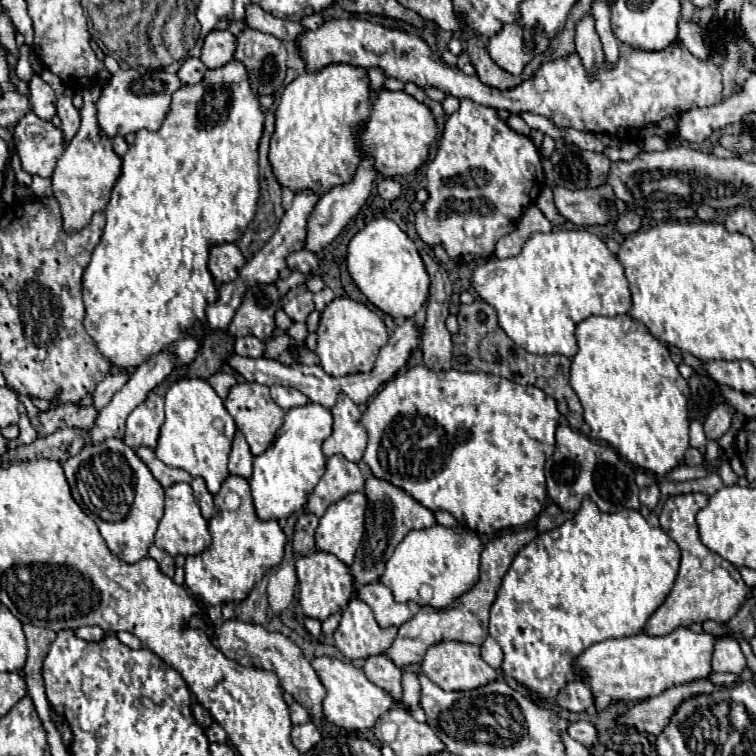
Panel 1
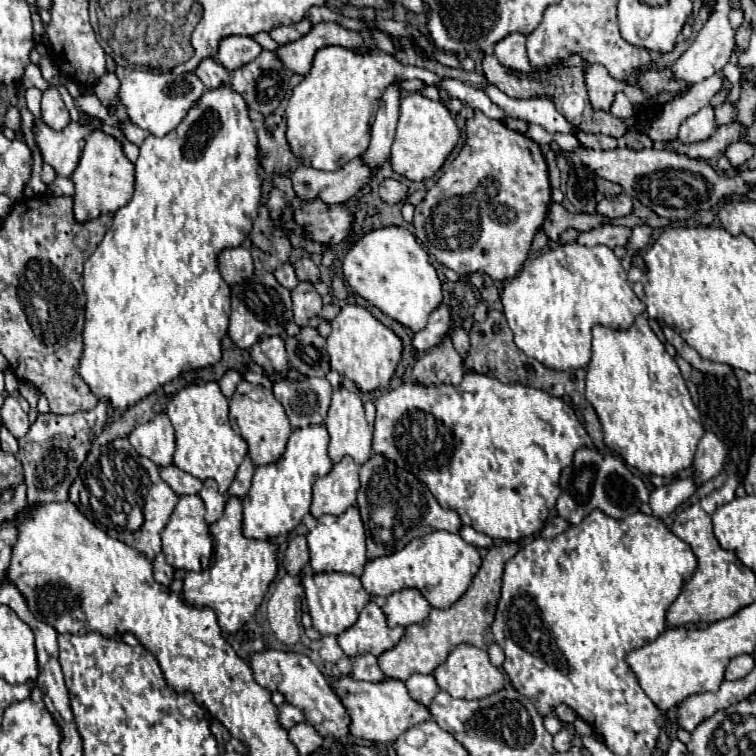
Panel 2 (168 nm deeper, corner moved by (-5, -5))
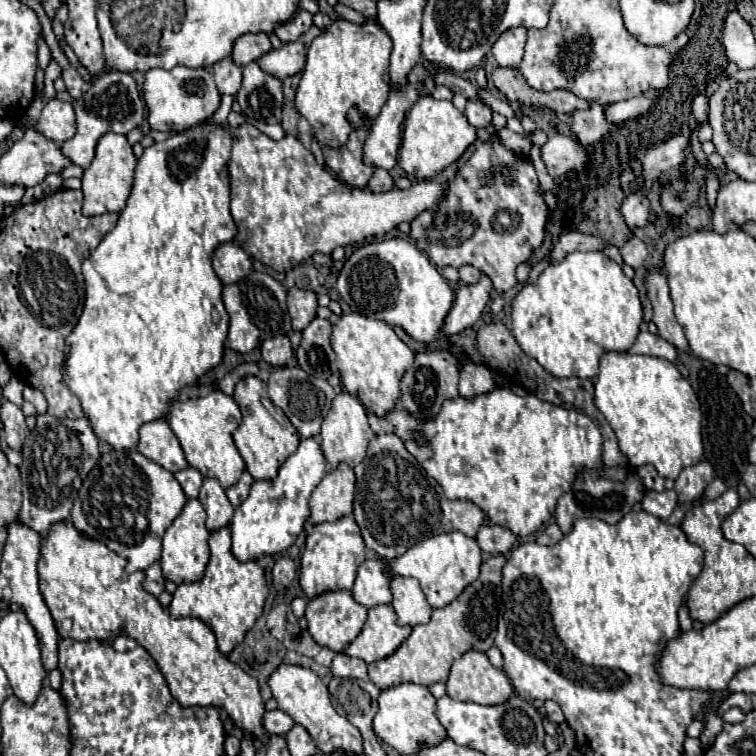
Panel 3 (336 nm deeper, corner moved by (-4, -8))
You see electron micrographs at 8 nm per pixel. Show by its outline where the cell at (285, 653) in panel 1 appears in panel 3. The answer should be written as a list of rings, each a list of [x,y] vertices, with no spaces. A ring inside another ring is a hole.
[[[283,663],[269,677],[269,687],[273,691],[273,697],[279,703],[279,709],[287,711],[287,715],[291,715],[295,723],[303,725],[323,753],[334,751],[347,751],[347,753],[359,753],[359,755],[363,753],[363,739],[359,729],[355,729],[345,717],[341,717],[333,709],[331,699],[327,695],[327,687],[311,669]]]

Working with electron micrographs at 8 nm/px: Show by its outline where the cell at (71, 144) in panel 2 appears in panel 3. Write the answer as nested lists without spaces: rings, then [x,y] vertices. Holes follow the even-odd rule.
[[[109,71],[101,77],[97,77],[95,83],[89,87],[89,91],[83,93],[83,97],[75,103],[75,113],[77,113],[77,133],[73,139],[65,141],[61,145],[61,149],[75,165],[81,165],[85,169],[91,165],[97,141],[109,131],[125,135],[131,129],[141,127],[145,121],[147,107],[143,103],[143,97],[139,93],[135,79],[129,73]]]

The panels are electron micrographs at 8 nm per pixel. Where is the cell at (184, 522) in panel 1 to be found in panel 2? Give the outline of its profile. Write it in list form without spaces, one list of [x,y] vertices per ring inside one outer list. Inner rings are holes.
[[[198,494],[192,496],[180,496],[170,522],[162,530],[162,552],[166,554],[166,560],[174,568],[184,570],[204,570],[210,564],[212,558],[212,538],[208,532],[208,524],[204,522],[204,502]]]

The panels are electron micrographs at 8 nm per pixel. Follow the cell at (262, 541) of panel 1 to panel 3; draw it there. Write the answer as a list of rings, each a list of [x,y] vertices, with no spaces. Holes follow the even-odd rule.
[[[227,527],[213,531],[209,539],[211,559],[207,563],[207,571],[203,579],[195,583],[183,583],[173,593],[173,601],[167,607],[173,619],[179,617],[195,617],[201,619],[217,637],[217,649],[223,655],[229,655],[237,643],[243,641],[245,633],[255,625],[257,617],[263,611],[267,599],[267,581],[263,569],[257,561],[239,563],[231,553],[231,531]]]

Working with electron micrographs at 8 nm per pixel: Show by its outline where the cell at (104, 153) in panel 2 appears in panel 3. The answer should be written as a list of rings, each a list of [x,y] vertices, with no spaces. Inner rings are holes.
[[[117,133],[103,135],[97,143],[95,159],[85,169],[85,175],[83,175],[83,195],[85,195],[83,213],[85,215],[101,215],[101,213],[111,213],[111,211],[115,211],[115,213],[123,211],[125,201],[133,187],[135,167],[137,167],[137,157],[133,155],[133,149],[131,149],[127,137],[117,135]]]

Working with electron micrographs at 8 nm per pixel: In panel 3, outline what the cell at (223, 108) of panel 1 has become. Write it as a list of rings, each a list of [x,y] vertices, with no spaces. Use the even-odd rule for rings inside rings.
[[[199,123],[191,129],[185,129],[183,133],[169,137],[163,143],[155,143],[153,147],[145,149],[143,157],[137,163],[135,171],[135,183],[131,189],[131,195],[127,199],[127,207],[121,211],[119,221],[111,233],[103,237],[99,247],[83,261],[83,275],[85,275],[85,307],[79,317],[79,323],[71,331],[71,335],[65,339],[67,343],[67,357],[65,357],[65,383],[71,389],[71,393],[79,399],[85,417],[91,423],[91,429],[95,435],[109,443],[117,451],[129,451],[135,449],[139,443],[139,427],[147,421],[163,419],[171,407],[171,403],[179,397],[179,389],[191,387],[197,383],[201,375],[205,375],[209,369],[221,363],[223,357],[223,345],[229,329],[229,315],[225,311],[223,299],[221,299],[221,281],[217,273],[211,267],[211,255],[219,247],[219,243],[227,243],[235,237],[237,227],[229,213],[229,173],[227,173],[227,161],[231,155],[233,137],[231,133],[221,125],[207,125]]]

